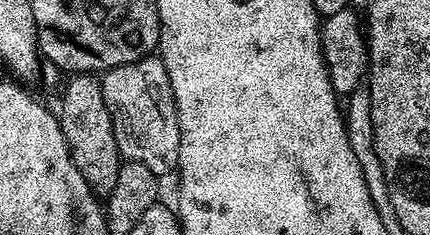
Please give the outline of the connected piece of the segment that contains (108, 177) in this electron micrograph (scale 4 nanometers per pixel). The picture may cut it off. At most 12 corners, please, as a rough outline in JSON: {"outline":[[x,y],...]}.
{"outline":[[69,80],[58,122],[80,175],[109,195],[124,158],[101,80]]}

